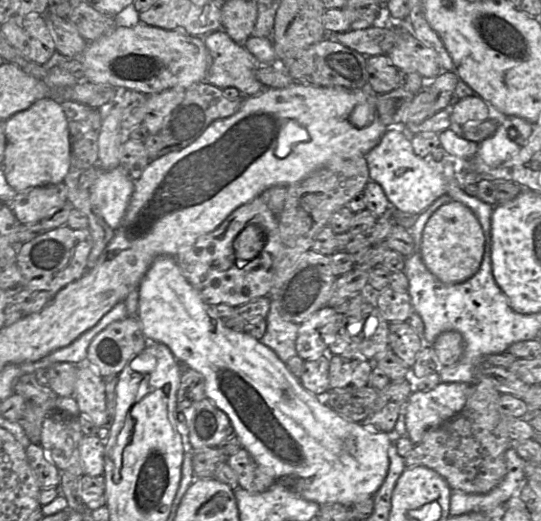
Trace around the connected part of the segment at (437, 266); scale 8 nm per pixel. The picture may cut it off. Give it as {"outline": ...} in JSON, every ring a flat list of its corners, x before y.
{"outline":[[458,201,440,206,427,221,420,253,426,268,442,283,457,284,471,278,480,268,485,238,474,213]]}

